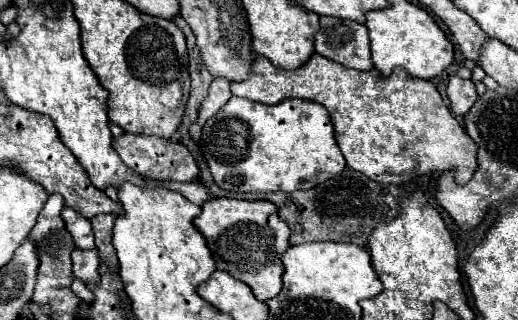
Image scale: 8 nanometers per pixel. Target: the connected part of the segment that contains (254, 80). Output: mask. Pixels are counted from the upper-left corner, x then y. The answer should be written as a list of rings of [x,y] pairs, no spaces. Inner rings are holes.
[[[312,54],[312,58],[304,66],[296,70],[282,70],[276,68],[264,56],[260,56],[252,66],[252,76],[248,76],[248,80],[244,82],[232,84],[230,90],[234,96],[242,96],[264,104],[278,104],[284,98],[304,98],[304,100],[320,102],[322,106],[328,108],[334,120],[336,140],[346,158],[346,164],[352,170],[362,172],[380,184],[406,184],[414,176],[424,176],[430,172],[444,172],[444,170],[456,170],[456,184],[464,184],[472,178],[478,166],[476,144],[458,124],[458,120],[450,114],[436,86],[430,80],[408,76],[408,72],[402,68],[394,68],[390,76],[382,76],[376,68],[368,72],[348,70],[342,64],[336,64],[320,54]]]

